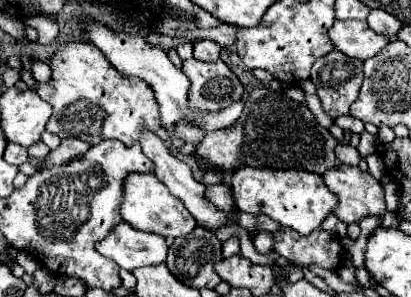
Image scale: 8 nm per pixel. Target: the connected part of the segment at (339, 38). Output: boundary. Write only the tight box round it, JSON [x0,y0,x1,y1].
[328,21,390,61]

